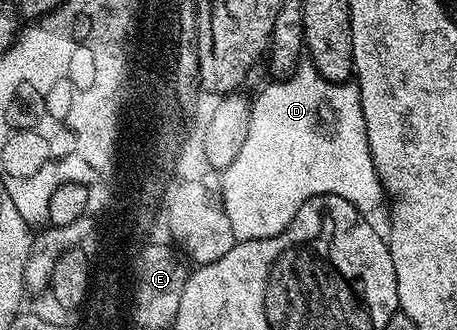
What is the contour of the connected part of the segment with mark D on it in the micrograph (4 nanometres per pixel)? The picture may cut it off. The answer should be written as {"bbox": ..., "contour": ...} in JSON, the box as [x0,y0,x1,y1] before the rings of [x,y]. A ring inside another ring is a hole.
{"bbox":[222,62,384,241],"contour":[[[311,62],[300,63],[293,72],[287,77],[275,80],[275,83],[263,89],[261,94],[252,101],[252,112],[250,129],[247,130],[247,139],[243,142],[243,148],[235,161],[225,169],[222,175],[222,198],[225,212],[230,220],[230,226],[234,232],[236,241],[242,240],[262,240],[267,237],[274,237],[279,234],[294,220],[295,214],[299,208],[314,196],[323,194],[335,194],[337,197],[346,198],[360,212],[370,213],[370,208],[377,205],[381,196],[384,195],[384,189],[381,187],[381,181],[374,170],[374,160],[371,158],[370,146],[366,136],[366,120],[363,118],[361,92],[356,83],[346,82],[344,84],[335,84],[323,78],[316,67]]]}

